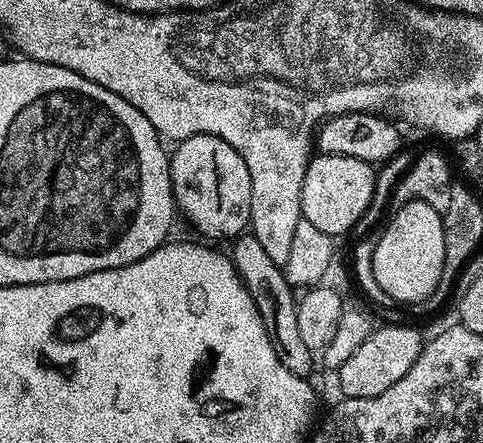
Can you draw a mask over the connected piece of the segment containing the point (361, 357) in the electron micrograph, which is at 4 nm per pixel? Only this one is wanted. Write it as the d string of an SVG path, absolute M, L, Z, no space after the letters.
M391 325L381 329L376 328L369 339L338 370L345 397L375 398L381 395L382 391L397 383L397 380L413 367L422 346L423 338L421 339L420 333L411 327Z

